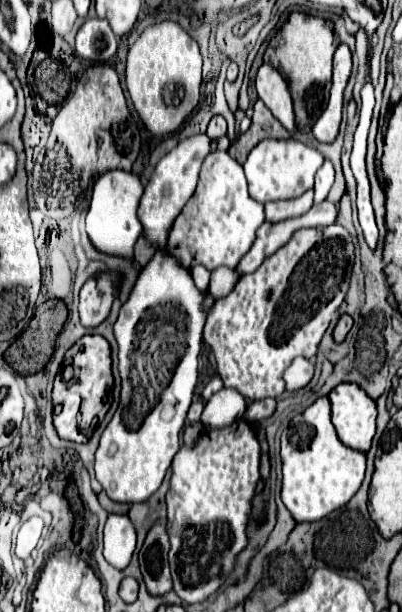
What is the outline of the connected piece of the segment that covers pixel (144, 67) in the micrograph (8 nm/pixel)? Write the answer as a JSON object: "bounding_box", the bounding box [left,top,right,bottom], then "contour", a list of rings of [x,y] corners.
{"bounding_box":[125,21,201,133],"contour":[[[173,21],[147,27],[129,49],[125,85],[133,107],[149,133],[175,133],[201,97],[201,53],[197,43]]]}

